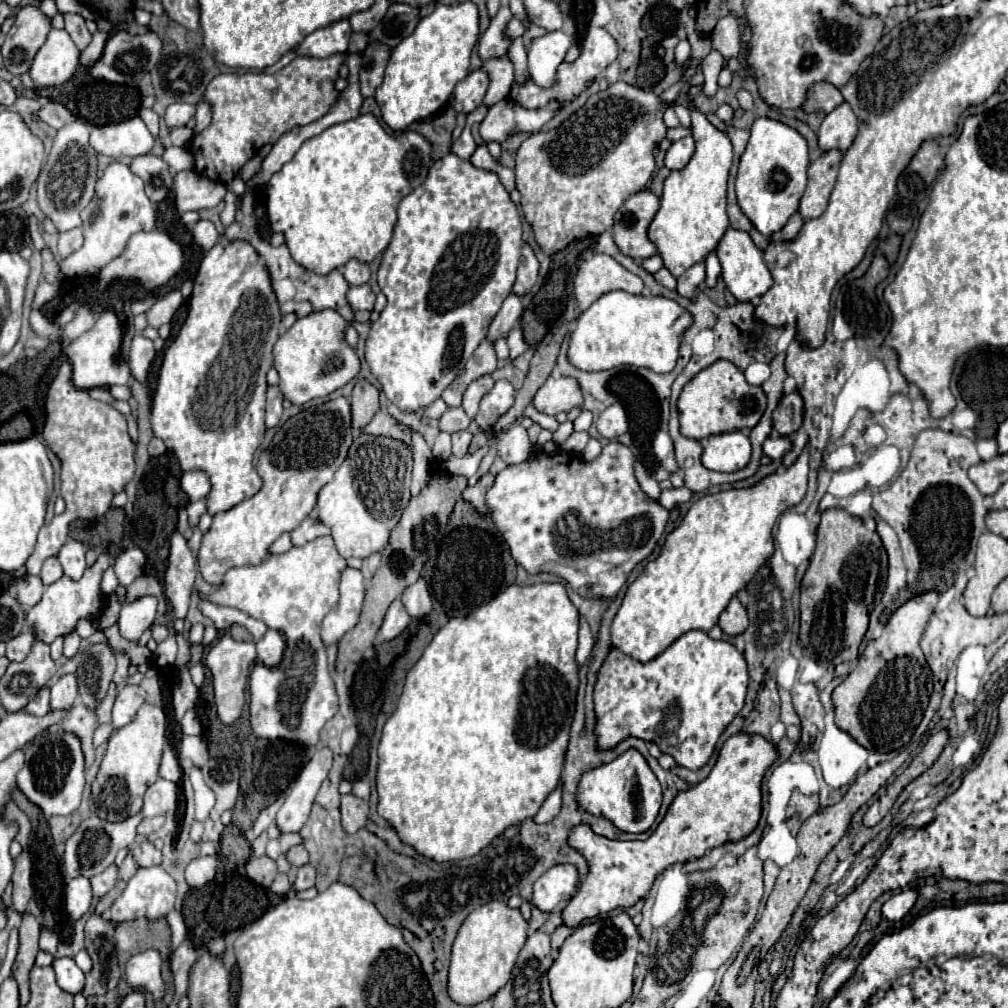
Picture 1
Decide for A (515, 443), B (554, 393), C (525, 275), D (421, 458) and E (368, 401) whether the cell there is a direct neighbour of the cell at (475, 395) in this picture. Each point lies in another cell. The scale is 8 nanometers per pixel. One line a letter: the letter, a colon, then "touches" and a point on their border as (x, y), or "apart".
A: apart
B: apart
C: apart
D: apart
E: apart

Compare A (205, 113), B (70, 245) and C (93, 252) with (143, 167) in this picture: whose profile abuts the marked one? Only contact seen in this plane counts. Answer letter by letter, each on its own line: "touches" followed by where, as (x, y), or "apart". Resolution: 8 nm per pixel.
A: apart
B: apart
C: touches (140, 179)

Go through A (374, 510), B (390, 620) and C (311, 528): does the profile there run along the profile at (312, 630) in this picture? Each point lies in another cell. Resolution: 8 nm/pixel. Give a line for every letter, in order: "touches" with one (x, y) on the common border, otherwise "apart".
A: touches (336, 547)
B: apart
C: touches (311, 540)

